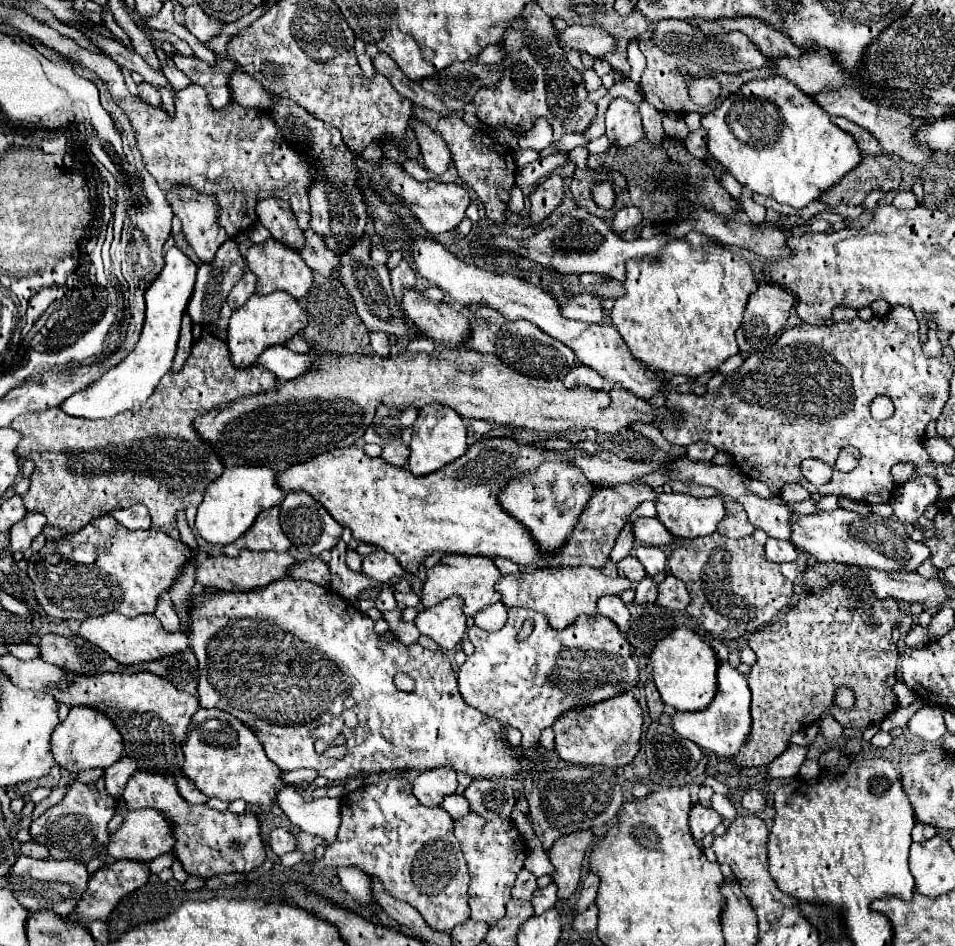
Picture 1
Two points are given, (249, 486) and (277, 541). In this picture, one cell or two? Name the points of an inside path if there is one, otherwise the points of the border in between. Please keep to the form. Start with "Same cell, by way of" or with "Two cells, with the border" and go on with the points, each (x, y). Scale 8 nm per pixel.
Two cells, with the border (224, 546), (234, 543), (236, 539), (239, 539), (246, 531), (249, 531), (262, 511), (271, 509), (276, 505), (280, 506)

